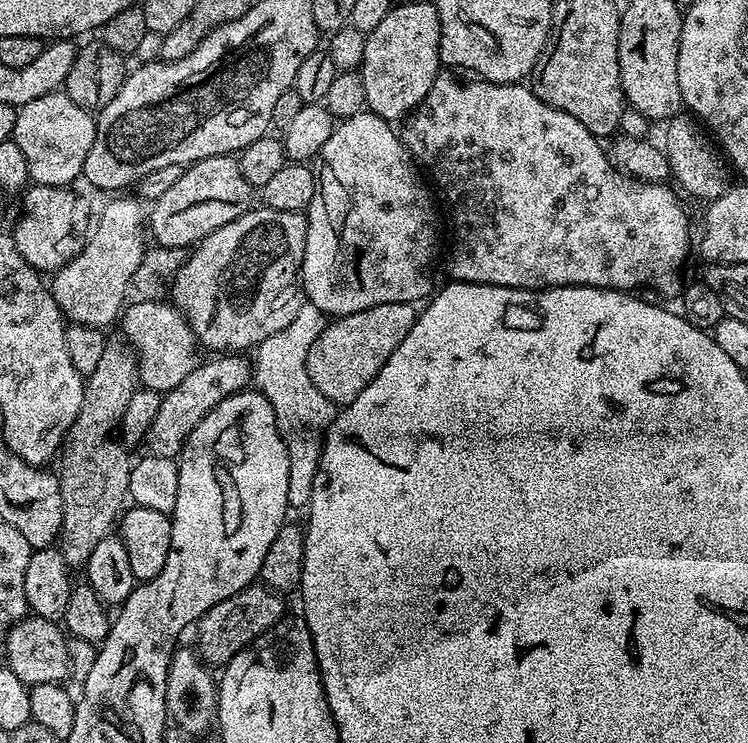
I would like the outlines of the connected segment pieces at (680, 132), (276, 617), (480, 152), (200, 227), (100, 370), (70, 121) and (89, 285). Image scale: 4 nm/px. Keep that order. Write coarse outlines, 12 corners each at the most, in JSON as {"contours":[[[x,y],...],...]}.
{"contours":[[[688,114],[665,125],[677,187],[711,202],[727,192],[727,157]],[[251,584],[196,623],[216,668],[285,617],[283,597]],[[523,83],[398,135],[461,284],[679,297],[675,187]],[[235,155],[189,164],[151,205],[151,239],[191,249],[249,211]],[[109,339],[58,456],[58,547],[83,569],[128,500],[135,352]],[[61,90],[17,108],[33,185],[81,179],[96,116]],[[146,208],[100,212],[50,291],[73,324],[107,329],[146,249]]]}

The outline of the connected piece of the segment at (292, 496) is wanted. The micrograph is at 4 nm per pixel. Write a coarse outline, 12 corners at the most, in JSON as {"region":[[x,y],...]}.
{"region":[[306,300],[259,341],[253,385],[289,461],[287,502],[307,507],[335,405],[305,364],[327,323]]}

